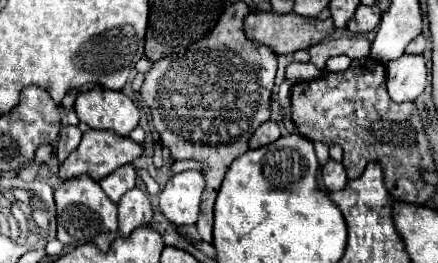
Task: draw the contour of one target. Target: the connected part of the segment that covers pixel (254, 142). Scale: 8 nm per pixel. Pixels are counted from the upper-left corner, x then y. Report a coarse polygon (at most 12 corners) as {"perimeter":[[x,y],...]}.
{"perimeter":[[273,120],[253,132],[249,148],[267,146],[281,136]]}

